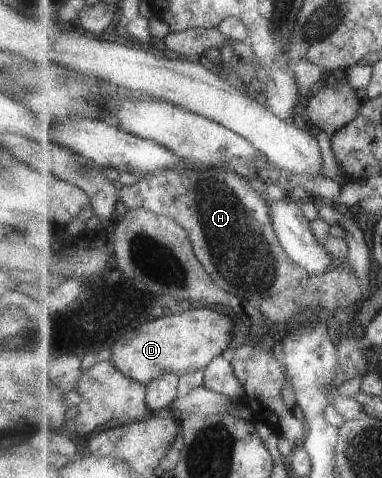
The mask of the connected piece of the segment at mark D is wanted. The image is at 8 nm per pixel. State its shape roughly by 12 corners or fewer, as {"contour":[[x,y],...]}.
{"contour":[[216,308],[152,320],[112,348],[148,384],[230,354],[236,322]]}

